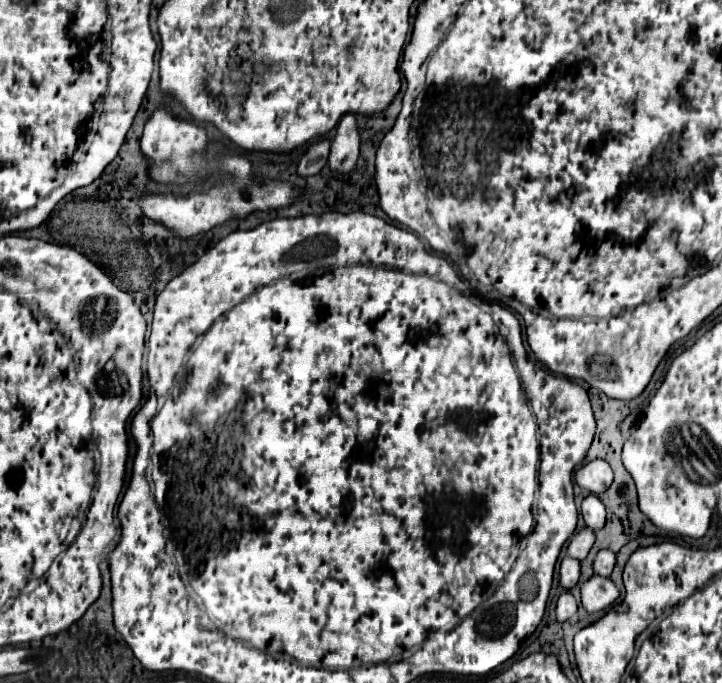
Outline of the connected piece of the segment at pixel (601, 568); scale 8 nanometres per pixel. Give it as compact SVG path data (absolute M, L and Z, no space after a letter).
M600 550L594 560L594 574L598 576L610 576L616 566L616 554L612 550Z

